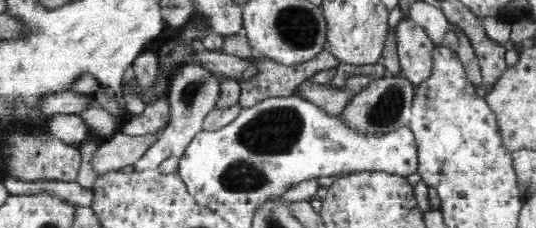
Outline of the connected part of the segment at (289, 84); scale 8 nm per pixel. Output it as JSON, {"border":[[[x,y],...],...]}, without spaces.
{"border":[[[324,49],[314,60],[305,62],[303,65],[285,66],[263,56],[251,56],[248,60],[251,61],[253,65],[257,65],[257,74],[255,74],[253,78],[247,78],[247,80],[237,80],[239,85],[241,85],[241,96],[239,96],[238,103],[245,108],[258,105],[259,102],[263,102],[263,100],[267,98],[297,94],[297,87],[303,81],[307,80],[307,78],[315,76],[317,72],[321,72],[321,70],[329,70],[330,68],[331,80],[333,80],[337,74],[337,69],[334,65],[335,61],[327,49]]]}

